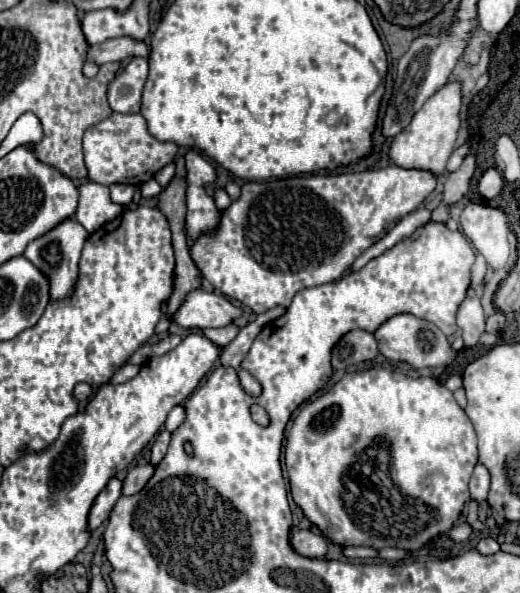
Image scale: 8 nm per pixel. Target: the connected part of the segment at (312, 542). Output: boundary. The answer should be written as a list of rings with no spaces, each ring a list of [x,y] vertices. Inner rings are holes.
[[[294,531],[292,547],[296,553],[304,557],[324,557],[326,555],[326,539],[322,535],[314,535],[312,531]]]

